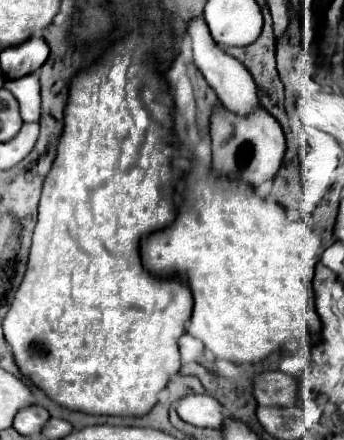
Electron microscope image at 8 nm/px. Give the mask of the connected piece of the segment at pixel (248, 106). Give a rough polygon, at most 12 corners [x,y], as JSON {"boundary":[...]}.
{"boundary":[[203,20],[189,24],[193,58],[221,104],[259,108],[249,70],[225,54]]}

